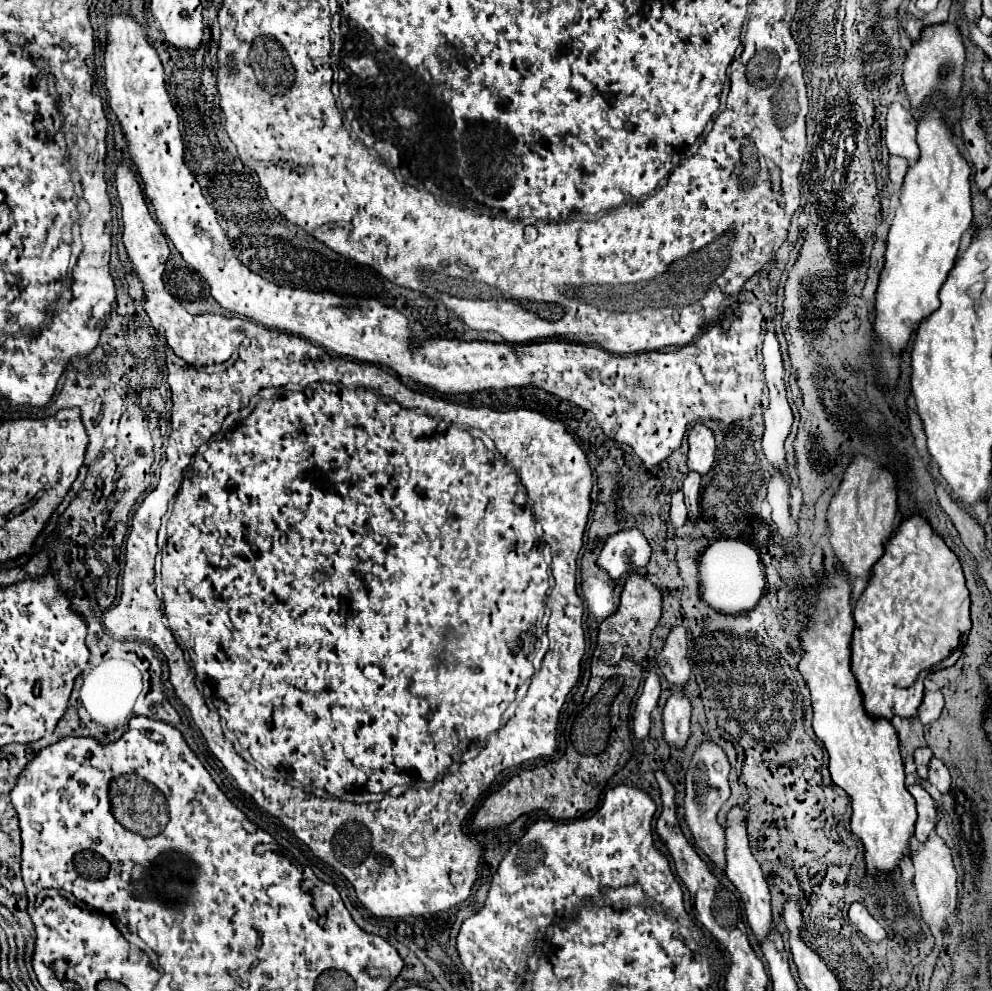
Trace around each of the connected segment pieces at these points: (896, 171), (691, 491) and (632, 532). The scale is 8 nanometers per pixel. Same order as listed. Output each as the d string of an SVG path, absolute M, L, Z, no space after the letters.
M890 156L888 170L890 170L890 180L894 184L902 184L902 180L906 176L906 170L908 170L908 162L904 158L900 158L900 156Z
M688 472L682 492L684 492L684 502L688 508L688 520L696 522L698 520L698 490L700 490L700 474Z
M630 528L608 536L596 564L612 580L618 580L624 574L644 570L650 554L652 550L644 534L638 528Z

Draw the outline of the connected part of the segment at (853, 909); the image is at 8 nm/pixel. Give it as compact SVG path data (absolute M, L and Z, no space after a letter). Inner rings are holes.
M854 902L854 904L850 906L848 916L850 916L850 922L852 922L868 940L872 940L872 942L882 942L882 940L886 940L886 930L870 916L870 912L868 912L862 904Z

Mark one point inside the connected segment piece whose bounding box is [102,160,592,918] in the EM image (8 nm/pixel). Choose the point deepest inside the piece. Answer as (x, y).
(360, 587)

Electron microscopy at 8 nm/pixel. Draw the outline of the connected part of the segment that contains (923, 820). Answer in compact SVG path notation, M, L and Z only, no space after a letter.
M910 784L908 792L914 796L916 806L918 806L918 822L916 822L916 840L926 842L928 834L936 826L936 804L932 796L920 786L920 784Z

